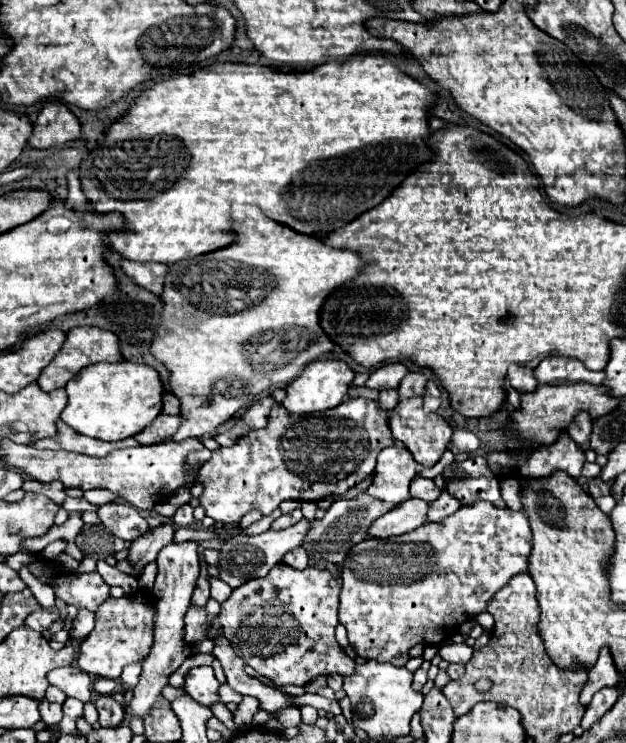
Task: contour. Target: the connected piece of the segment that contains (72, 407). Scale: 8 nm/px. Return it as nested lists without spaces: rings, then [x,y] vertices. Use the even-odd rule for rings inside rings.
[[[94,363],[84,367],[68,385],[68,405],[62,411],[62,421],[82,435],[102,441],[120,441],[134,437],[146,429],[162,413],[162,381],[150,365],[138,363]]]

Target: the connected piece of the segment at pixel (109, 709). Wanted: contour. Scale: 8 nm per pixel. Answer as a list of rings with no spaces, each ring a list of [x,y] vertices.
[[[108,695],[96,697],[96,709],[100,715],[102,727],[118,727],[124,719],[124,707],[114,697],[108,697]]]

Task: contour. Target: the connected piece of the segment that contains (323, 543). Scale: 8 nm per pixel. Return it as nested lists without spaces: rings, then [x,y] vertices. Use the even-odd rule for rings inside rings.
[[[360,493],[358,499],[344,499],[344,501],[336,501],[330,505],[330,509],[326,511],[322,521],[312,523],[312,529],[304,541],[304,547],[308,551],[308,557],[316,557],[316,559],[324,559],[328,563],[342,563],[344,557],[348,555],[350,547],[354,547],[356,543],[366,539],[366,531],[370,529],[370,523],[374,523],[374,519],[378,519],[380,515],[384,515],[386,511],[390,511],[394,505],[380,499],[370,497],[368,493]]]

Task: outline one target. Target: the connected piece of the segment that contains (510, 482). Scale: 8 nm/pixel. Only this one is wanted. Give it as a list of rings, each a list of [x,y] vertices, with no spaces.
[[[512,475],[500,477],[500,487],[502,487],[502,497],[506,499],[508,509],[520,511],[522,509],[522,501],[520,501],[520,483],[518,483],[518,479],[512,477]]]

